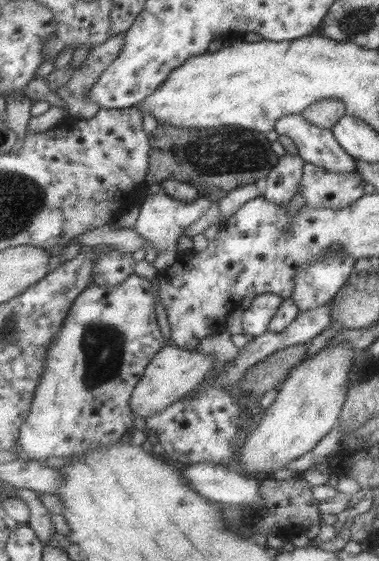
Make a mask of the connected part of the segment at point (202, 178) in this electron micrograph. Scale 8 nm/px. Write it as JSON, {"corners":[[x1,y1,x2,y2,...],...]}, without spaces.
{"corners":[[157,124,148,134,149,162,145,175,147,185,173,179,190,183,199,195,204,194,217,201,234,188,254,184,257,178,266,178,278,160,264,133,237,126,181,130,168,124]]}

